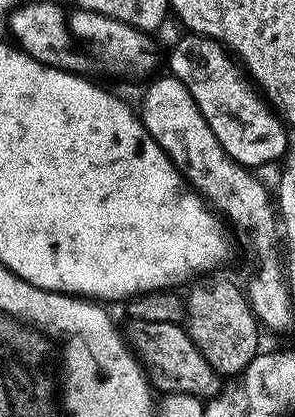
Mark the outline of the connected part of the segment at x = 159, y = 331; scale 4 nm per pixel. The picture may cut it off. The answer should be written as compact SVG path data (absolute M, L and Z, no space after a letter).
M134 319L126 323L128 324L127 329L125 325L126 336L137 346L141 360L149 374L149 380L160 394L184 393L200 399L210 399L219 392L220 374L215 372L215 369L205 359L205 355L201 355L201 351L193 343L193 339L187 334L182 324L149 323Z

